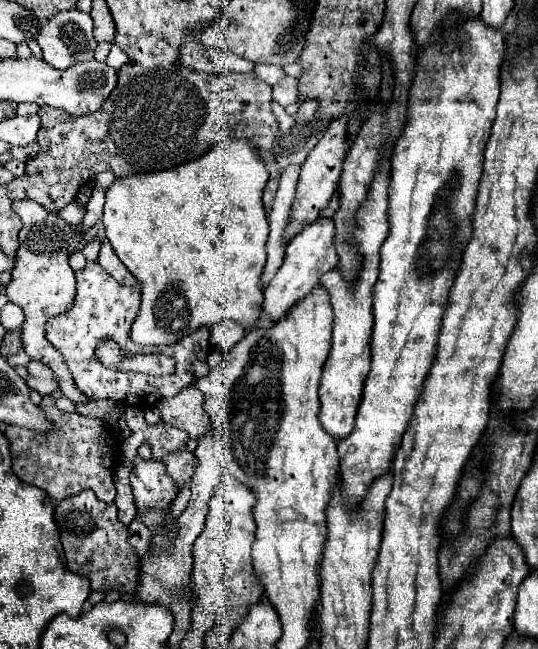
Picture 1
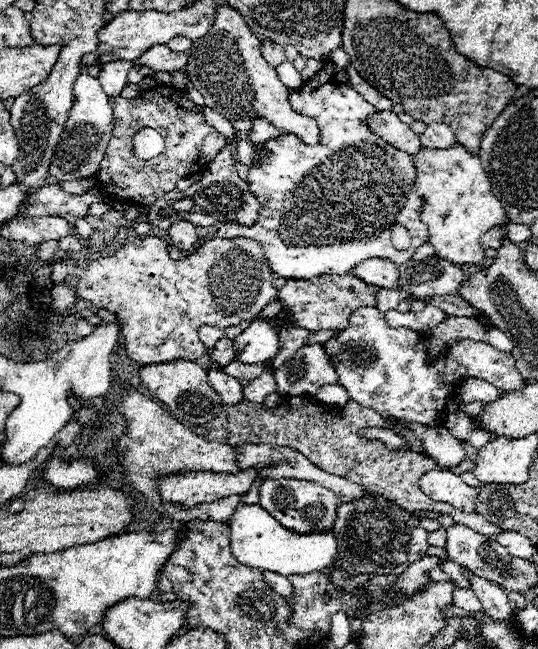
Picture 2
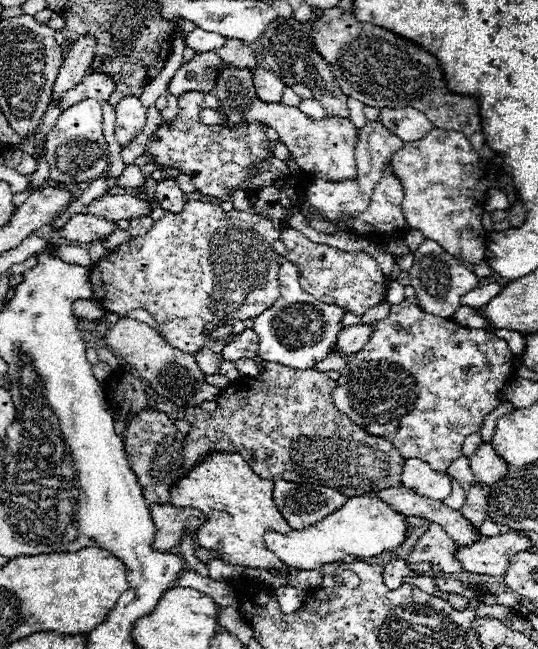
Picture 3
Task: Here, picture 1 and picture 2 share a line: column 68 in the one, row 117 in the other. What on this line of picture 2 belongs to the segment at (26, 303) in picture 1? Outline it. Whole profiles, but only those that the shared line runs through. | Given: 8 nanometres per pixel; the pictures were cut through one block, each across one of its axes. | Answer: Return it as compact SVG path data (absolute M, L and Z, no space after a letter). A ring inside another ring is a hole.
M228 4L218 6L212 28L188 50L188 76L194 88L204 96L204 106L222 114L226 120L254 120L264 116L276 128L294 132L306 144L318 144L318 126L306 116L298 116L288 104L288 88L280 82L276 70L262 58L260 40L248 28L244 16ZM384 110L384 112L378 112L378 114L370 116L368 124L370 124L372 132L378 132L388 144L394 144L394 148L398 148L406 154L414 156L422 148L422 142L418 138L418 134L414 134L410 130L410 126L404 124L398 118L398 114L394 114L390 110Z

